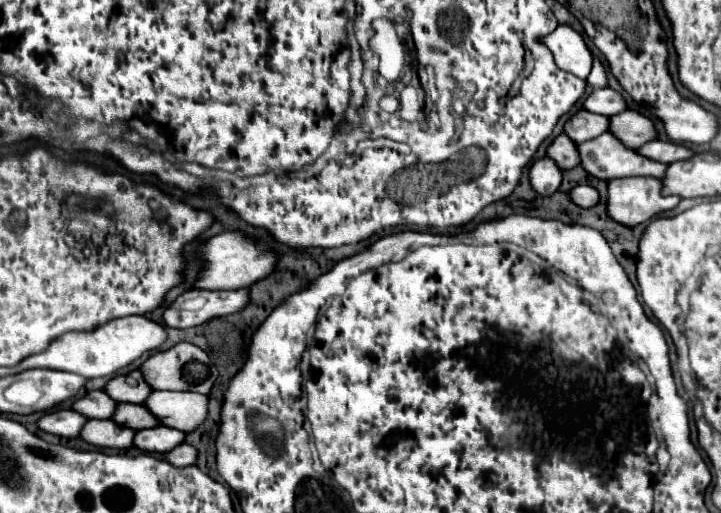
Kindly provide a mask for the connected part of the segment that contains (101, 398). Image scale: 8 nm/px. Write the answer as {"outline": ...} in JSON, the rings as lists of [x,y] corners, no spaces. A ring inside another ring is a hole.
{"outline":[[[88,391],[82,399],[78,399],[72,409],[90,417],[90,419],[110,419],[116,411],[116,401],[106,391]]]}

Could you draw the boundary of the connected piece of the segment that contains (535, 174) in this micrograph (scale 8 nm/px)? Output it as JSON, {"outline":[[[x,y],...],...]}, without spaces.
{"outline":[[[538,159],[530,167],[530,183],[538,195],[552,195],[562,185],[562,169],[550,159]]]}

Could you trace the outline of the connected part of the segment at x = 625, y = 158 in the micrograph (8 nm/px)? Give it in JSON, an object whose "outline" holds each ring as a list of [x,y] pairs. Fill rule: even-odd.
{"outline":[[[604,133],[592,141],[584,141],[578,145],[580,151],[580,159],[582,159],[582,167],[598,177],[598,179],[618,179],[618,177],[642,177],[642,175],[650,175],[650,177],[664,177],[668,165],[660,165],[660,161],[648,161],[648,157],[640,157],[640,153],[628,149],[622,145],[622,141],[618,137],[612,137],[612,133]]]}

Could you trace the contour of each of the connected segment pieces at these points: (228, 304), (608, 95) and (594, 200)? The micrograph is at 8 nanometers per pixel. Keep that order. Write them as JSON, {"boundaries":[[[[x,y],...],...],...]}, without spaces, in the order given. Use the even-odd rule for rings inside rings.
{"boundaries":[[[[190,289],[184,291],[166,311],[164,323],[168,327],[196,327],[216,317],[226,317],[242,311],[250,303],[250,289],[234,291],[206,291]]],[[[606,87],[606,89],[594,89],[592,95],[586,99],[584,107],[590,113],[612,117],[616,113],[626,111],[626,99],[618,91],[610,89],[610,87]]],[[[578,185],[574,187],[570,193],[570,199],[580,205],[580,207],[590,207],[590,205],[598,205],[598,189],[596,187],[590,187],[590,185]]]]}

